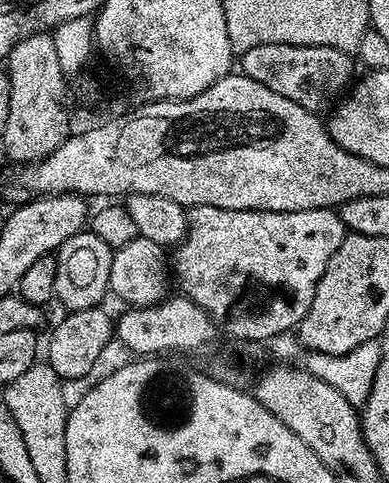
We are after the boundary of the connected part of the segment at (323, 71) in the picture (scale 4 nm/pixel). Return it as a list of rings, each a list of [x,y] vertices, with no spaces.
[[[268,43],[240,52],[239,63],[240,59],[240,74],[251,77],[251,81],[259,81],[259,85],[267,85],[271,93],[279,93],[279,97],[287,97],[287,101],[295,101],[295,105],[303,105],[303,109],[314,113],[324,112],[324,107],[350,86],[349,78],[353,75],[354,60],[350,52],[334,47]]]

